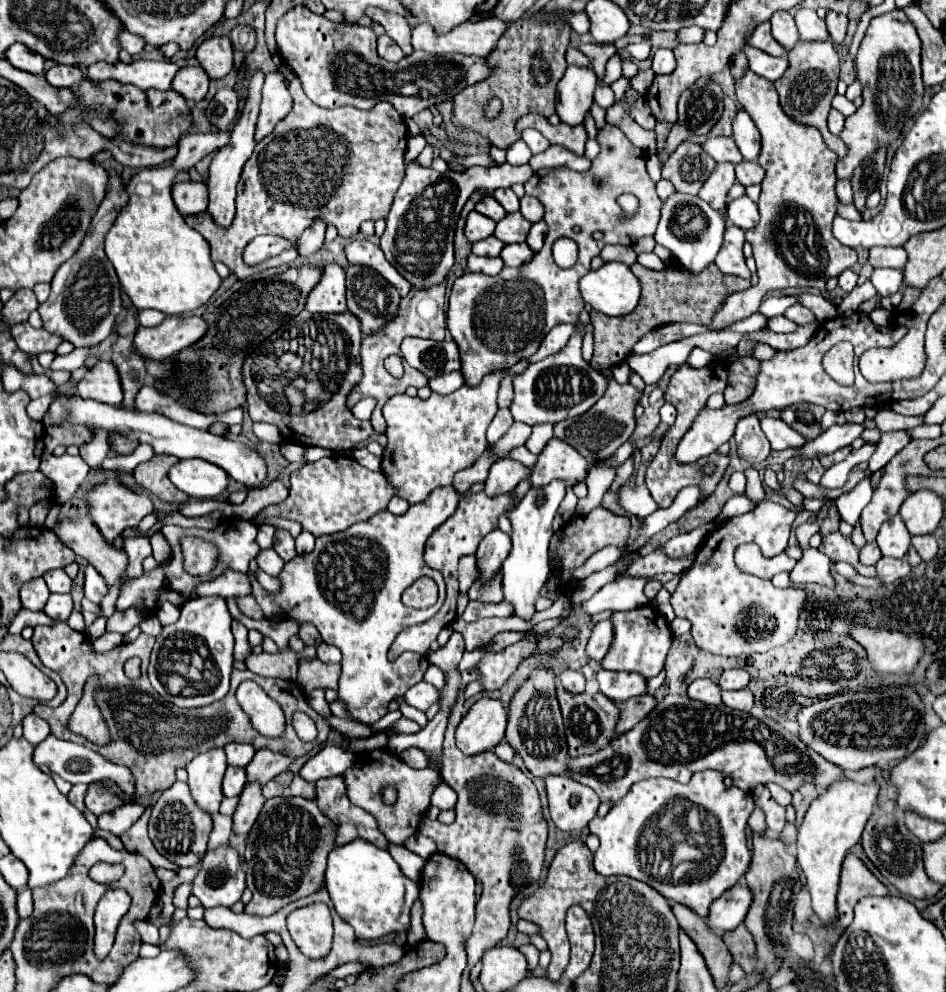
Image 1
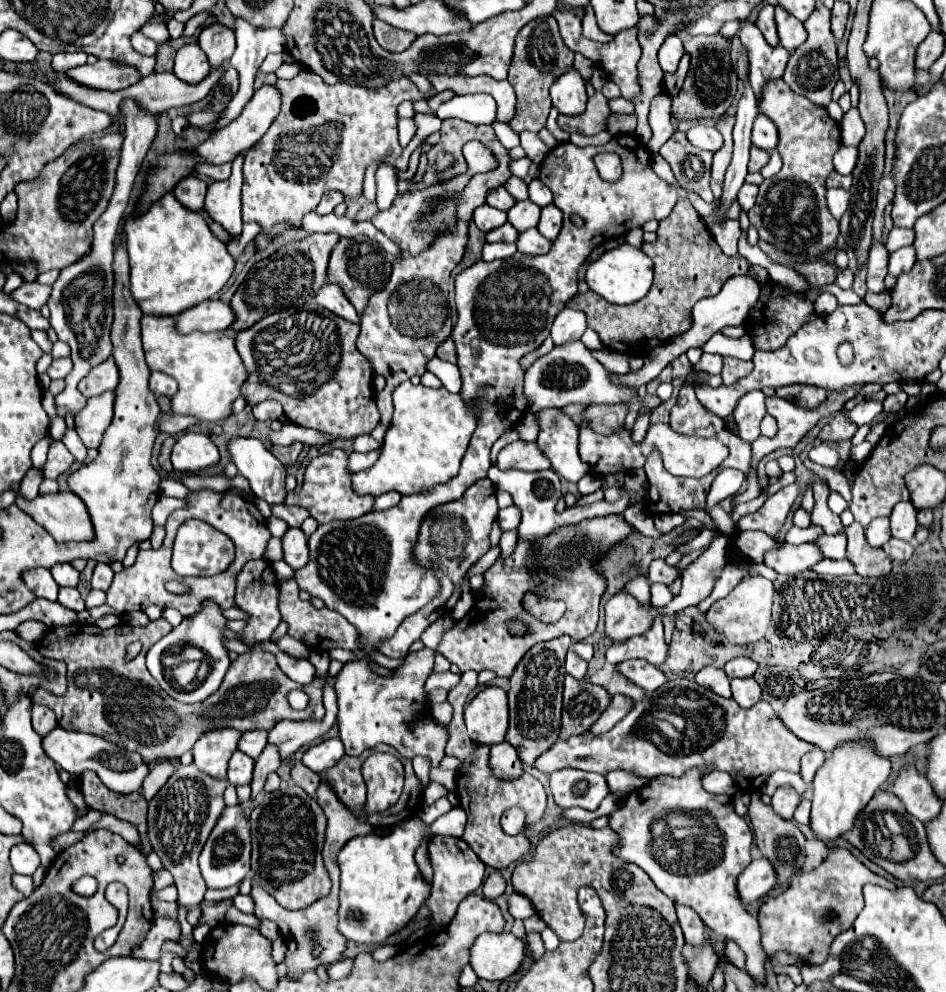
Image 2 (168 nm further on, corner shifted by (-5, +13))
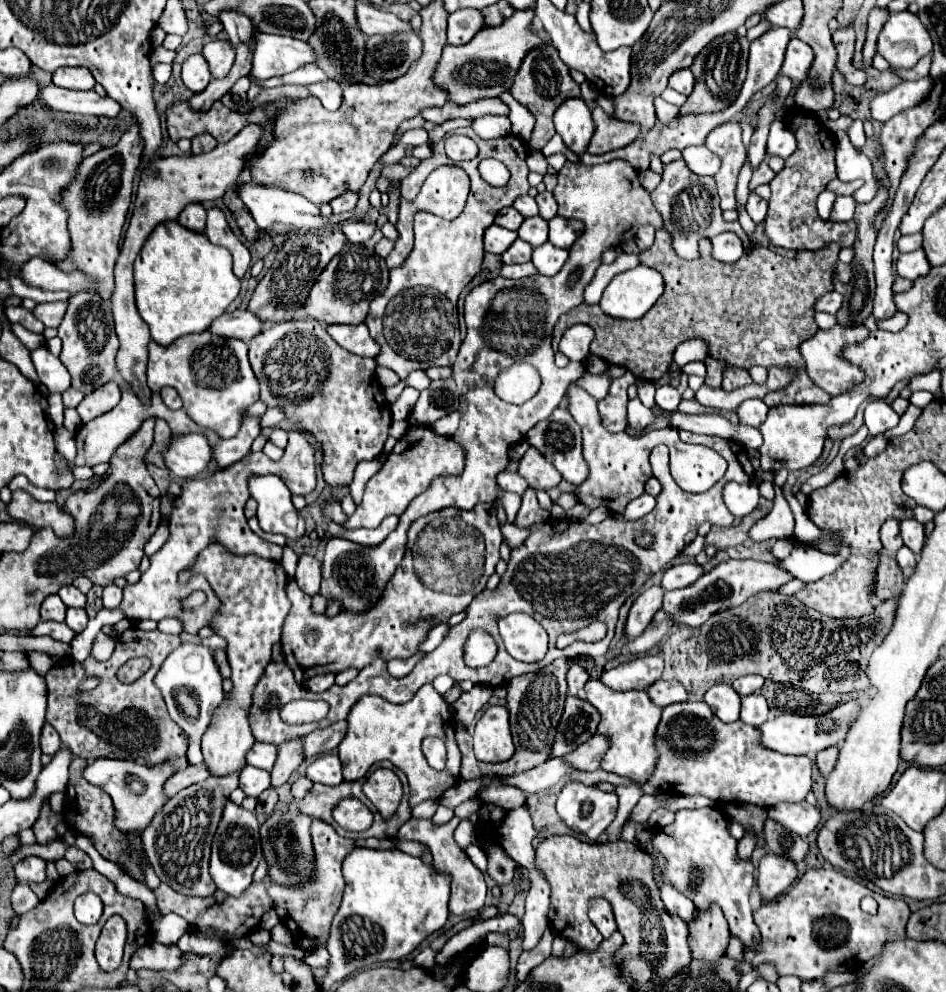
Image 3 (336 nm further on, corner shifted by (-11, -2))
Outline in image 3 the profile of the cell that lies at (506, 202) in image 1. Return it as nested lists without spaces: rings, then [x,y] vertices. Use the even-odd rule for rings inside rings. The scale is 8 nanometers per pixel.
[[[519,196],[519,200],[513,202],[513,208],[519,210],[525,218],[537,216],[537,202],[535,202],[535,198],[531,198],[531,196]]]

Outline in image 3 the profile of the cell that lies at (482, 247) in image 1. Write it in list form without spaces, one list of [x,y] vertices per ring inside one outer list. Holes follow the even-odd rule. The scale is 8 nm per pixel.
[[[517,238],[503,254],[501,254],[501,260],[505,264],[521,264],[521,262],[529,262],[531,260],[531,244],[527,244],[525,240]]]

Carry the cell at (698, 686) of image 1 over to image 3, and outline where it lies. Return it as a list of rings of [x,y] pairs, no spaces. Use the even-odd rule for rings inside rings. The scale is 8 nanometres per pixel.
[[[715,684],[705,692],[705,702],[723,722],[739,720],[741,698],[729,684]]]

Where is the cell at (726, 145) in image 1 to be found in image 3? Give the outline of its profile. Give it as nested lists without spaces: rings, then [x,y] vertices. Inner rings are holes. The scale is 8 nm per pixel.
[[[705,144],[701,146],[691,146],[683,150],[683,158],[687,162],[687,166],[691,168],[691,172],[699,174],[699,176],[715,176],[715,172],[721,168],[721,158],[711,152]]]

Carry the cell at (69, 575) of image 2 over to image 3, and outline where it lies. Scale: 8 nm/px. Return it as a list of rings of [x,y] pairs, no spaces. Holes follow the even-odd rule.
[[[73,584],[61,586],[61,590],[57,594],[61,596],[65,606],[75,606],[75,608],[83,608],[85,606],[85,594],[81,594]]]

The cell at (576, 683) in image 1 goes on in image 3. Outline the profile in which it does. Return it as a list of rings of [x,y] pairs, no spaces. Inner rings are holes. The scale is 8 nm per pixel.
[[[571,664],[569,672],[567,672],[567,684],[569,684],[569,694],[577,696],[577,692],[587,684],[589,680],[589,672],[585,668],[581,668],[579,664]]]

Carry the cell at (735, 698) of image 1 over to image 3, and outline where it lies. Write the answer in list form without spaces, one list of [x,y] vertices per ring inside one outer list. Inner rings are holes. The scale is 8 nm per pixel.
[[[749,694],[741,698],[741,720],[749,726],[761,726],[767,720],[769,706],[761,694]]]

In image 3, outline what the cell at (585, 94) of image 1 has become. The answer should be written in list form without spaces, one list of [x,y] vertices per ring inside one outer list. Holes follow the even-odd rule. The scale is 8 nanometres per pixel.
[[[581,98],[565,100],[555,110],[555,130],[575,154],[583,154],[595,132],[589,106]]]

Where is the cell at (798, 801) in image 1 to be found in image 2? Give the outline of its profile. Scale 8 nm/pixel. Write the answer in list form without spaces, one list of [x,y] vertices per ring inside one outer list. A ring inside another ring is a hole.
[[[815,747],[807,755],[803,755],[803,759],[801,759],[801,777],[805,779],[805,783],[811,783],[813,781],[815,769],[821,767],[823,761],[825,761],[825,755],[823,755],[823,751],[819,747]]]

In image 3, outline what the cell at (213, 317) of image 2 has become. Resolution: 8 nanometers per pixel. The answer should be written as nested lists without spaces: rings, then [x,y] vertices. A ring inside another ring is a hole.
[[[235,310],[231,314],[221,314],[215,318],[209,326],[209,332],[221,338],[239,338],[243,342],[251,340],[251,336],[259,334],[263,330],[263,324],[259,318],[255,318],[249,310]]]

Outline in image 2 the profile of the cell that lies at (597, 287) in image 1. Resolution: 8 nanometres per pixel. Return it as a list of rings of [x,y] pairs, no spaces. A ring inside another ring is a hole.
[[[623,243],[611,251],[605,251],[593,265],[589,265],[585,279],[589,289],[595,291],[605,301],[617,305],[629,305],[647,295],[653,281],[653,261],[641,249]]]

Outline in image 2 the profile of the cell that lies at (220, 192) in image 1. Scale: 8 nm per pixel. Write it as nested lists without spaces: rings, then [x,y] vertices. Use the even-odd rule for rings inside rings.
[[[243,155],[233,161],[233,173],[227,181],[215,181],[207,189],[205,211],[207,215],[219,223],[225,231],[231,233],[231,239],[239,239],[241,235],[241,183],[243,183]]]

